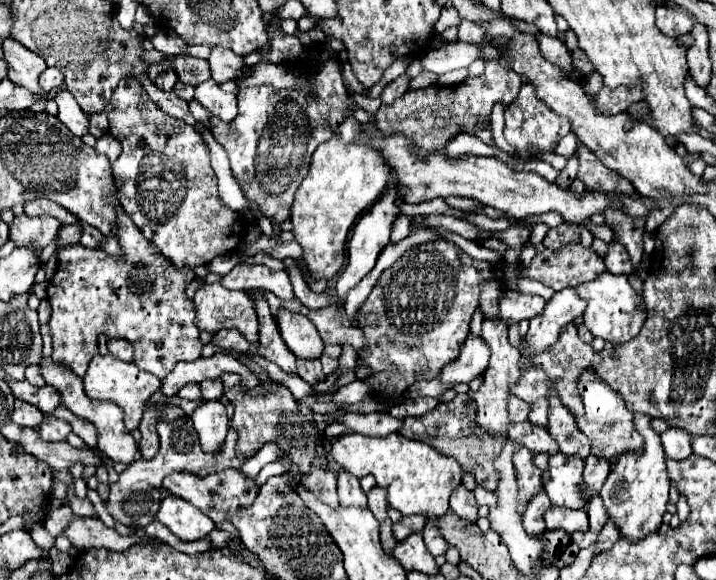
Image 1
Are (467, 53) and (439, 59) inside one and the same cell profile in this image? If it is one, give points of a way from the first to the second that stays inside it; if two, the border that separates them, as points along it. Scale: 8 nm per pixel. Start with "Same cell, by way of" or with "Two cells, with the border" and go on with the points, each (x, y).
Same cell, by way of (453, 60)

